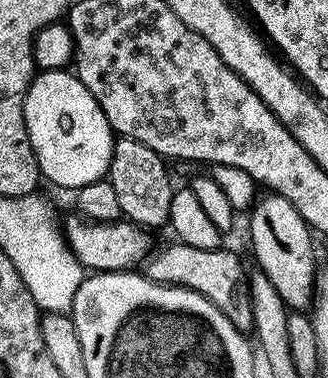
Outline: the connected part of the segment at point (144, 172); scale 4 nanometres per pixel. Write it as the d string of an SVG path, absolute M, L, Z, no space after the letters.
M118 136L116 140L112 142L113 153L107 180L115 190L121 215L145 229L166 226L171 199L175 192L175 185L172 185L167 171L166 160L147 147L147 143L139 143L139 139Z

